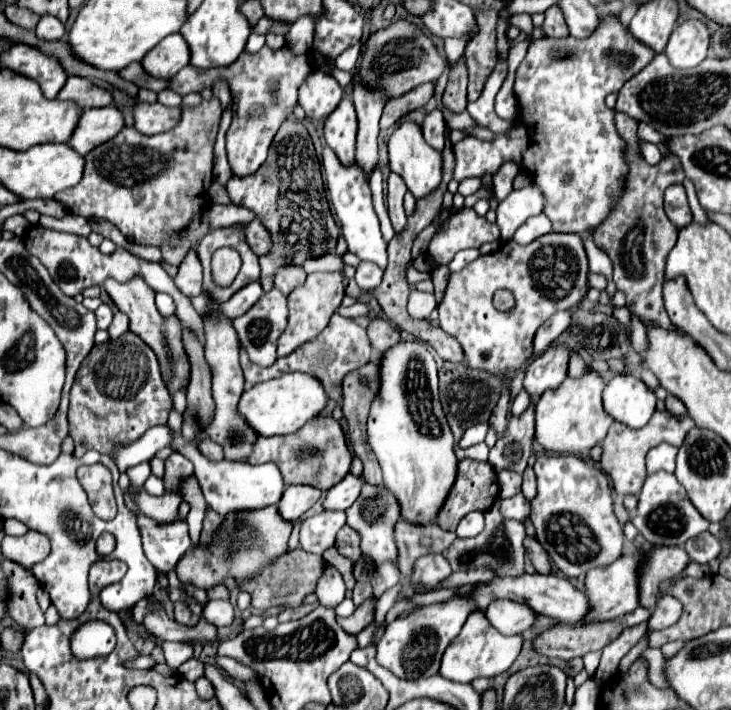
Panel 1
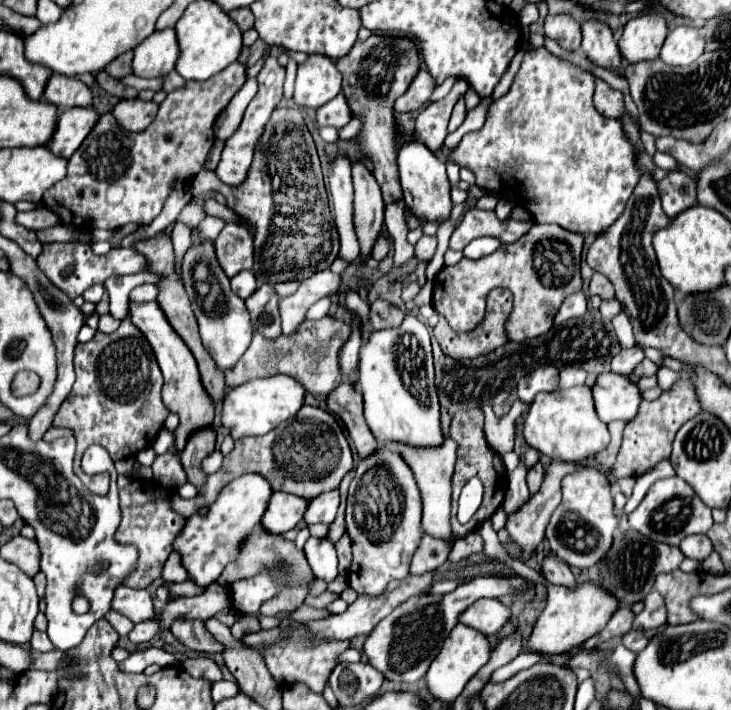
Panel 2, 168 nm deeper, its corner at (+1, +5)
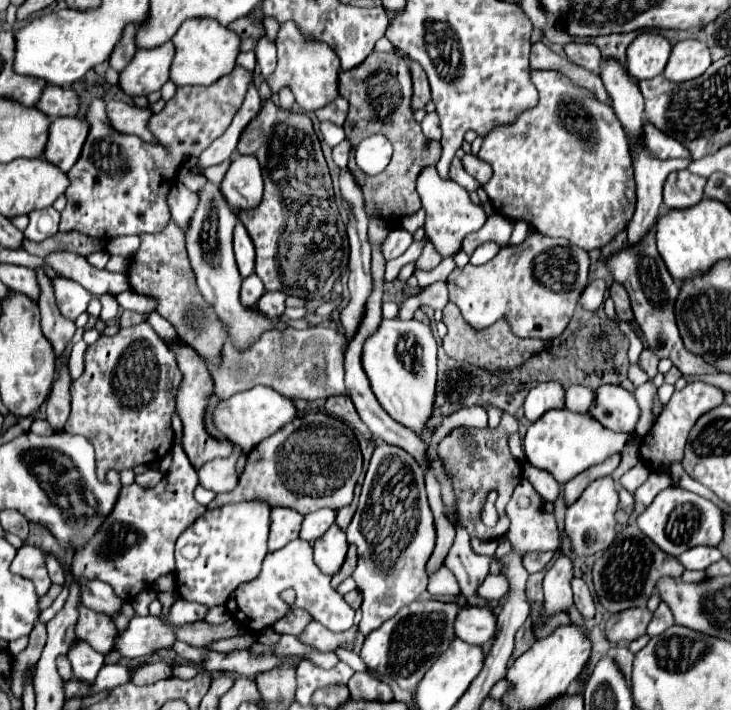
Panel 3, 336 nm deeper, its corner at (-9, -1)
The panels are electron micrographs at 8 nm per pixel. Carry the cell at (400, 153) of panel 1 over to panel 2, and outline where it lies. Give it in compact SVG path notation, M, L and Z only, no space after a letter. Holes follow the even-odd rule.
M413 141L403 145L397 163L399 163L401 185L403 185L403 201L407 201L407 207L413 211L413 215L427 223L431 221L445 223L453 209L451 185L445 173L445 161L437 159L421 141Z

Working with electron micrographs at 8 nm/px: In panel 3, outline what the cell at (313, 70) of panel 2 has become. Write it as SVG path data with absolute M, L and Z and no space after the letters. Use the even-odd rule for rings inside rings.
M285 23L279 29L277 35L277 69L275 73L267 79L269 87L273 93L277 93L281 87L291 87L297 105L303 111L317 111L323 105L327 105L329 101L335 101L335 97L339 97L339 57L333 53L331 47L327 47L325 43L313 43L313 41L303 41L303 35L297 31L295 23Z

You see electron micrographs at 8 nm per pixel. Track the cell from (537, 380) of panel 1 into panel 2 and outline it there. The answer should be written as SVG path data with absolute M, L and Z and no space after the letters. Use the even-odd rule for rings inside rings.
M549 365L537 367L535 371L531 371L519 381L519 399L531 405L537 393L555 391L557 383L559 383L559 371L555 367L549 367Z

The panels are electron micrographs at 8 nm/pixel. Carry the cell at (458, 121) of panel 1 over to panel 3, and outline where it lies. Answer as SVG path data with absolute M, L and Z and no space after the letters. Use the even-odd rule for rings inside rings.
M409 61L411 65L411 73L413 73L413 101L411 101L411 109L423 109L431 95L429 95L429 83L427 83L427 75L423 73L423 67L415 61Z

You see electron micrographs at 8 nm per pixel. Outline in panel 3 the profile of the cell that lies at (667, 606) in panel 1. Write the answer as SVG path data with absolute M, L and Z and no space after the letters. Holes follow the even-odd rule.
M661 601L659 607L657 607L657 611L653 613L653 619L651 619L649 627L647 627L647 635L649 635L649 637L655 637L655 635L663 633L665 629L669 629L673 623L675 623L675 621L673 621L671 609L667 607L665 601Z

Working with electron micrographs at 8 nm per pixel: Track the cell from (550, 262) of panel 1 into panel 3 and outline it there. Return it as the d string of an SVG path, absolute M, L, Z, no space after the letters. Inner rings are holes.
M541 233L527 237L521 245L503 247L489 263L455 269L449 279L449 301L455 303L463 319L477 331L507 317L517 337L553 339L569 325L577 299L587 287L589 255L567 239L553 239Z

